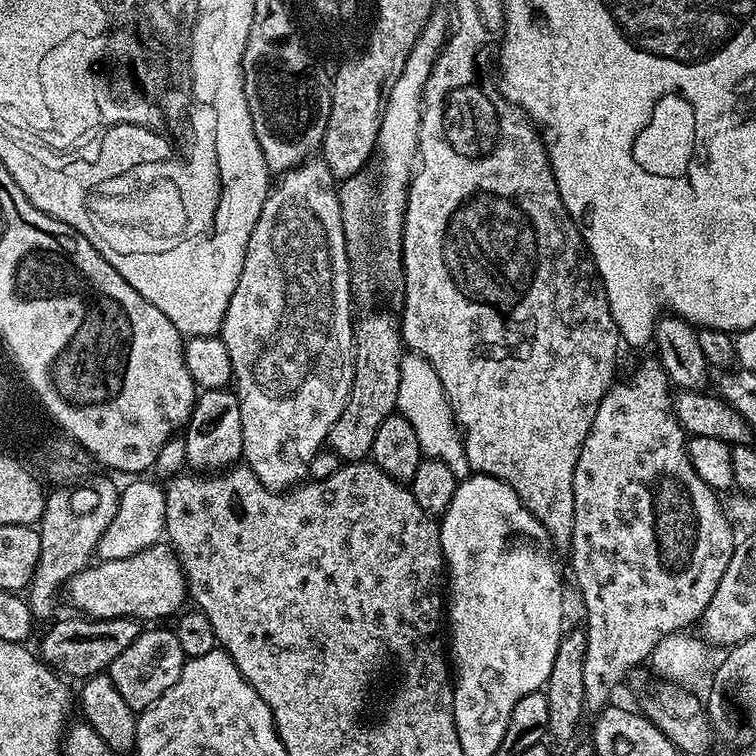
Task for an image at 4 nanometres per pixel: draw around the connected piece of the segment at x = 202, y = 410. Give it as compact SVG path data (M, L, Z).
M231 387L205 388L197 395L192 416L182 432L186 442L187 467L200 474L227 470L243 457L242 414L240 403Z

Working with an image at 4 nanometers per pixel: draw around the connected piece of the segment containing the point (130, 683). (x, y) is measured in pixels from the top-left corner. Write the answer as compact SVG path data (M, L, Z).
M152 626L149 632L148 629L141 631L140 636L134 638L134 642L130 642L130 646L126 646L108 668L107 674L122 694L123 701L135 710L149 708L166 694L166 690L170 690L170 686L180 681L186 657L182 646L178 646L175 631L164 627L168 626Z

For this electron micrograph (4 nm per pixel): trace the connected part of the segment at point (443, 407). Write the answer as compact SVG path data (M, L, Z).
M404 354L400 358L400 385L398 386L398 398L396 407L399 415L414 426L414 434L418 436L420 451L425 457L446 462L450 470L454 470L457 478L469 475L468 459L464 453L464 437L461 429L456 426L456 419L452 408L448 405L446 394L442 390L442 382L430 366L421 356Z

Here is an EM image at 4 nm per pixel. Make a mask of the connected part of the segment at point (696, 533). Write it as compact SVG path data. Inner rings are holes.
M652 362L652 364L644 364L636 373L633 374L629 380L624 380L621 382L613 383L612 387L608 389L608 392L602 398L602 402L598 406L598 414L594 414L594 422L590 426L588 431L588 437L586 442L582 446L582 450L578 454L578 462L574 466L574 530L572 531L572 547L570 549L570 555L572 555L572 572L576 575L576 584L580 587L580 596L584 599L584 608L588 611L588 628L586 627L586 635L588 638L588 655L587 659L592 660L600 668L592 668L592 666L585 667L584 669L584 698L589 709L596 708L595 710L600 710L609 703L608 700L612 696L612 691L619 686L620 683L625 683L626 677L633 670L639 669L641 667L640 663L647 661L651 657L653 650L656 648L658 642L662 642L662 638L666 638L670 634L675 632L682 632L691 629L693 625L699 621L700 617L704 615L706 606L710 606L710 598L714 598L714 590L718 590L718 582L722 582L722 574L726 574L726 566L730 566L730 558L732 557L732 550L736 547L738 540L737 537L732 537L732 531L734 531L734 525L728 518L728 514L725 505L720 504L717 489L706 486L706 482L702 482L702 478L698 478L698 474L694 471L694 466L690 466L690 458L688 457L688 446L686 443L686 434L682 430L682 426L678 422L678 418L672 412L672 398L673 393L670 389L670 381L666 373L664 373L663 368L660 367L659 363Z

